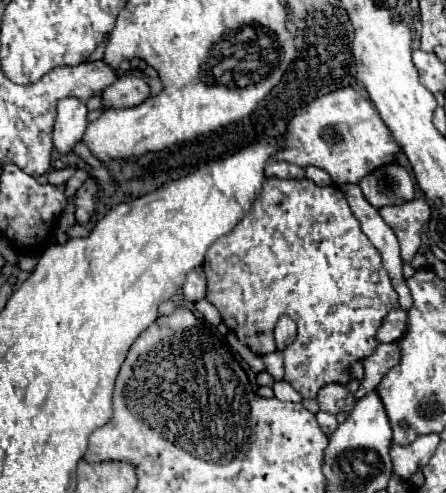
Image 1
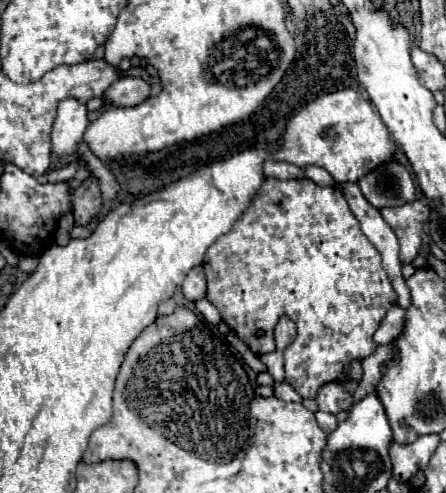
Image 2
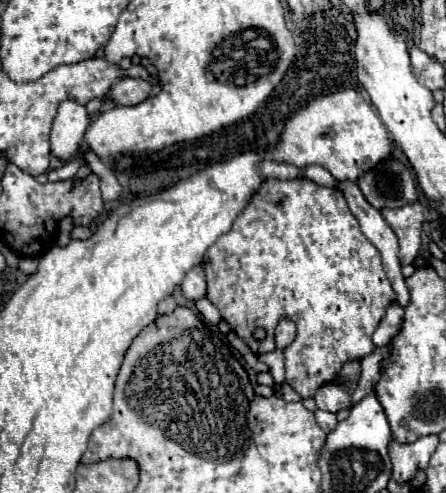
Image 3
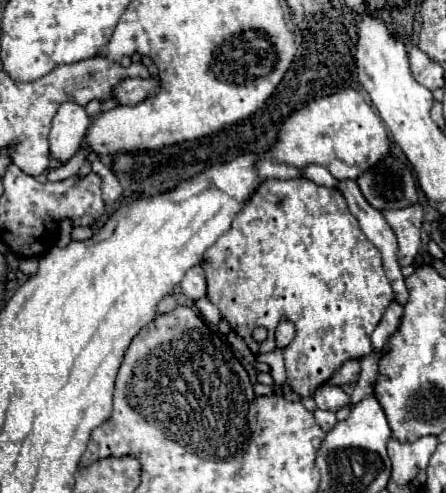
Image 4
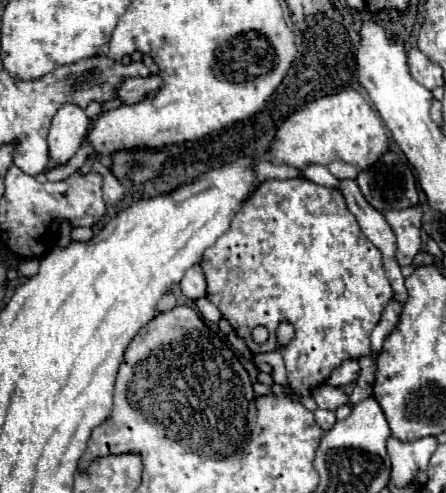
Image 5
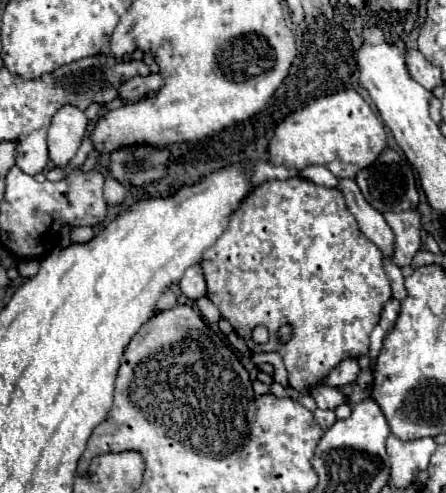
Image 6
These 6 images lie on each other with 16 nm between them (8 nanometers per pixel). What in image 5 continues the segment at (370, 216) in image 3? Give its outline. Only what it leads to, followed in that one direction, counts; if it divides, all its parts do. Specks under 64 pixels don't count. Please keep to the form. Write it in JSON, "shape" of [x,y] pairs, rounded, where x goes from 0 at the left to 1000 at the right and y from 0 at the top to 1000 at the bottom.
{"shape":[[[762,365],[758,385],[771,394],[780,426],[798,438],[816,479],[857,511],[861,548],[865,548],[865,560],[879,576],[883,604],[897,617],[906,617],[915,609],[915,588],[906,580],[906,560],[901,560],[897,540],[888,531],[888,479],[883,479],[879,462],[870,458],[861,438],[852,430],[843,430],[843,422],[834,422],[816,406],[816,398],[794,365]]]}

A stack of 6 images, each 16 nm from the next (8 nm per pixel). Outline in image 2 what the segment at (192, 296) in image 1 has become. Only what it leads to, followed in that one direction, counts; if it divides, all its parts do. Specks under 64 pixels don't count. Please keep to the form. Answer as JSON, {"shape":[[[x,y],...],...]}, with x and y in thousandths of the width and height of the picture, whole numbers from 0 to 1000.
{"shape":[[[439,540],[422,552],[422,560],[408,576],[408,596],[430,613],[453,609],[462,600],[462,560],[457,560],[453,540]]]}

